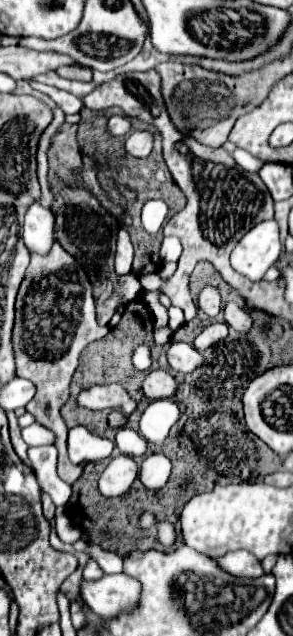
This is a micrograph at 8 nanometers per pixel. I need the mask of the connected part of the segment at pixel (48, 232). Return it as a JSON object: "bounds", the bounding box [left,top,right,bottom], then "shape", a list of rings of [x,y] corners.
{"bounds":[22,201,56,255],"shape":[[[42,201],[28,207],[22,237],[24,237],[24,243],[30,253],[36,253],[36,255],[50,253],[52,245],[56,243],[54,225],[56,225],[56,219],[54,219],[52,211],[42,205]]]}

